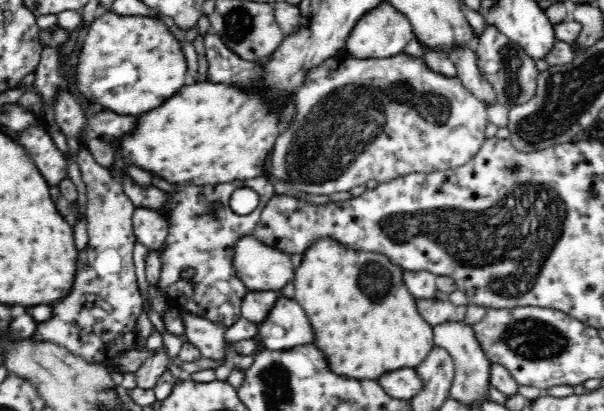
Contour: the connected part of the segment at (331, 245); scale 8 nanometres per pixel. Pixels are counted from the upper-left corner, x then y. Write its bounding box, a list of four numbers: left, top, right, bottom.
[294,239,435,381]

